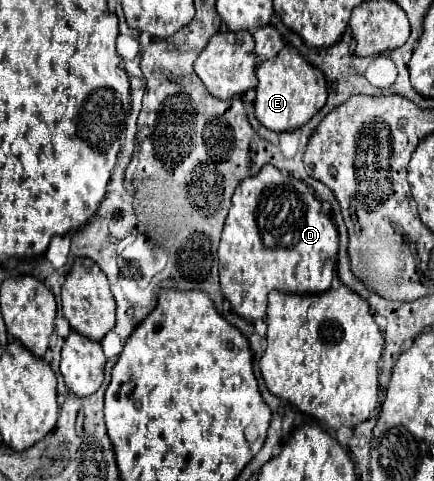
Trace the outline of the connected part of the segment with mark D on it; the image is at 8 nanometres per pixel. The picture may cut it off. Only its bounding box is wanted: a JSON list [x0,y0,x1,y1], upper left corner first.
[219,166,339,320]

